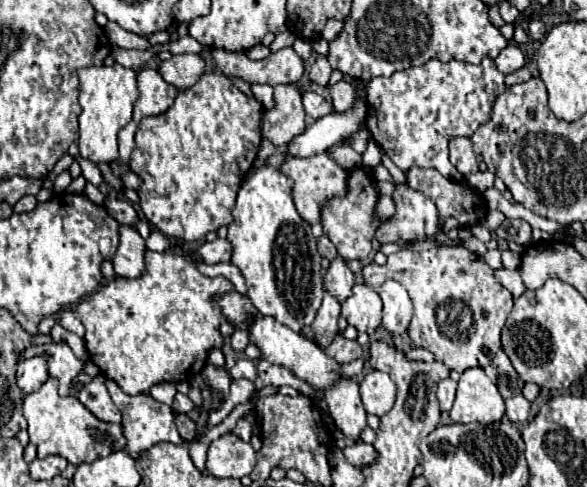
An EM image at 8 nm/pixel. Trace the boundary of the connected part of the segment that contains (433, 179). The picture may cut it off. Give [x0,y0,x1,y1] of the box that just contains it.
[406,168,486,226]

